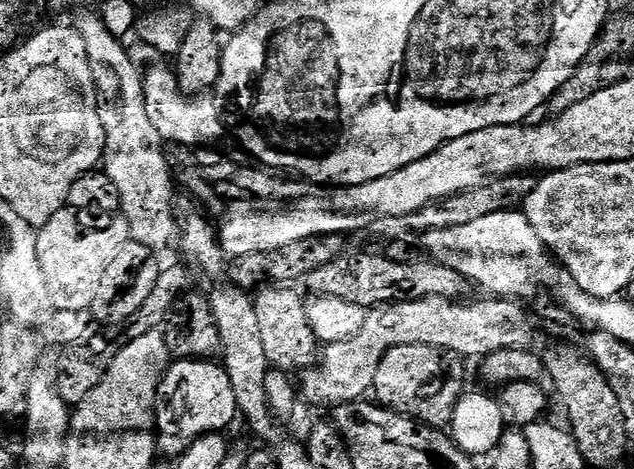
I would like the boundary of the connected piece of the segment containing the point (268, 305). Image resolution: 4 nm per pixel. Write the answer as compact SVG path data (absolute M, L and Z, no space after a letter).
M262 287L252 297L260 335L264 342L264 353L271 368L287 375L309 371L320 361L320 352L318 353L320 343L312 331L312 323L308 323L307 302L302 301L301 292L300 294L294 292L298 291L290 287Z

